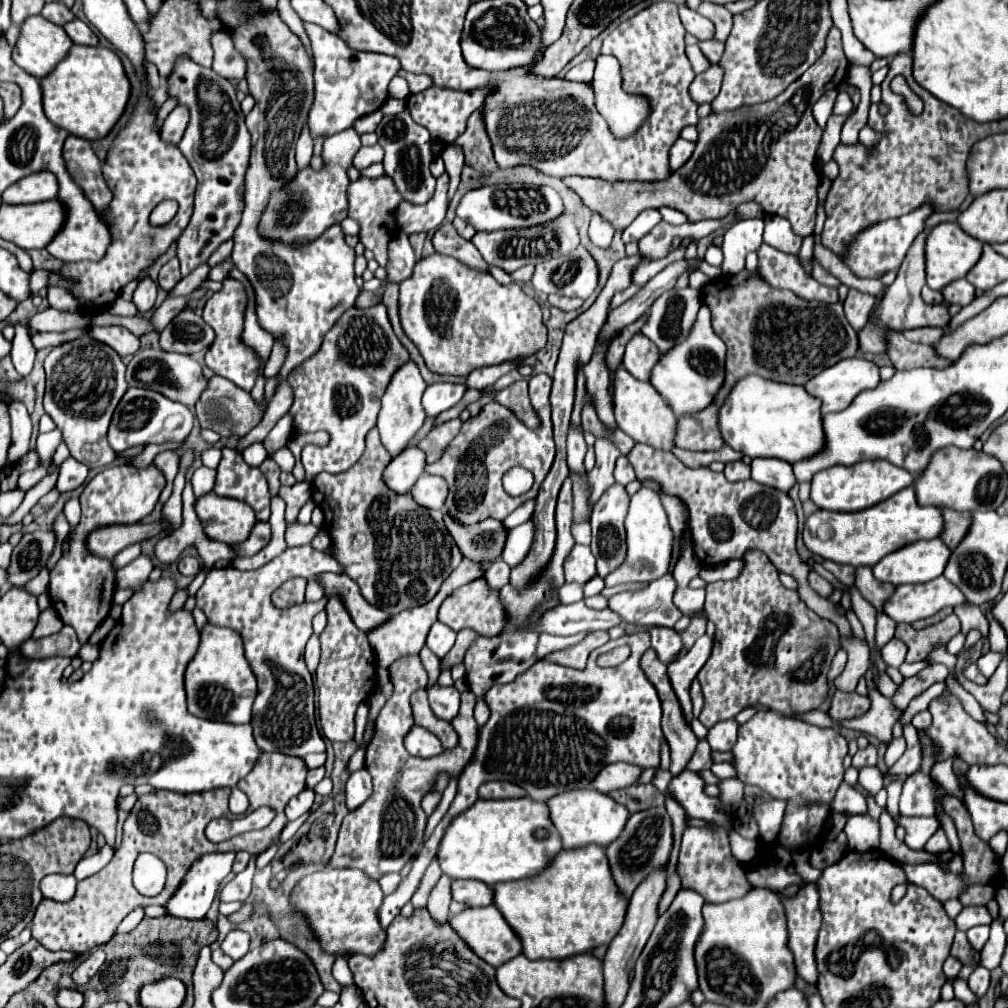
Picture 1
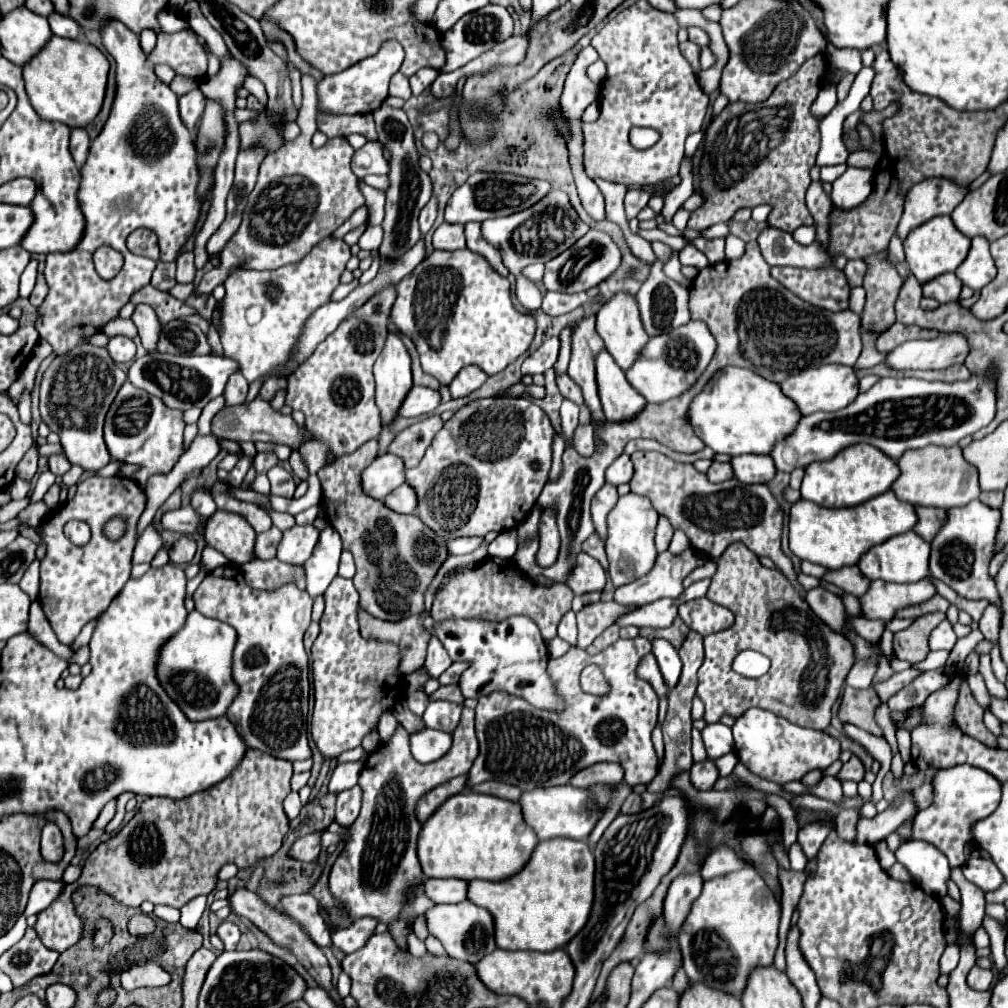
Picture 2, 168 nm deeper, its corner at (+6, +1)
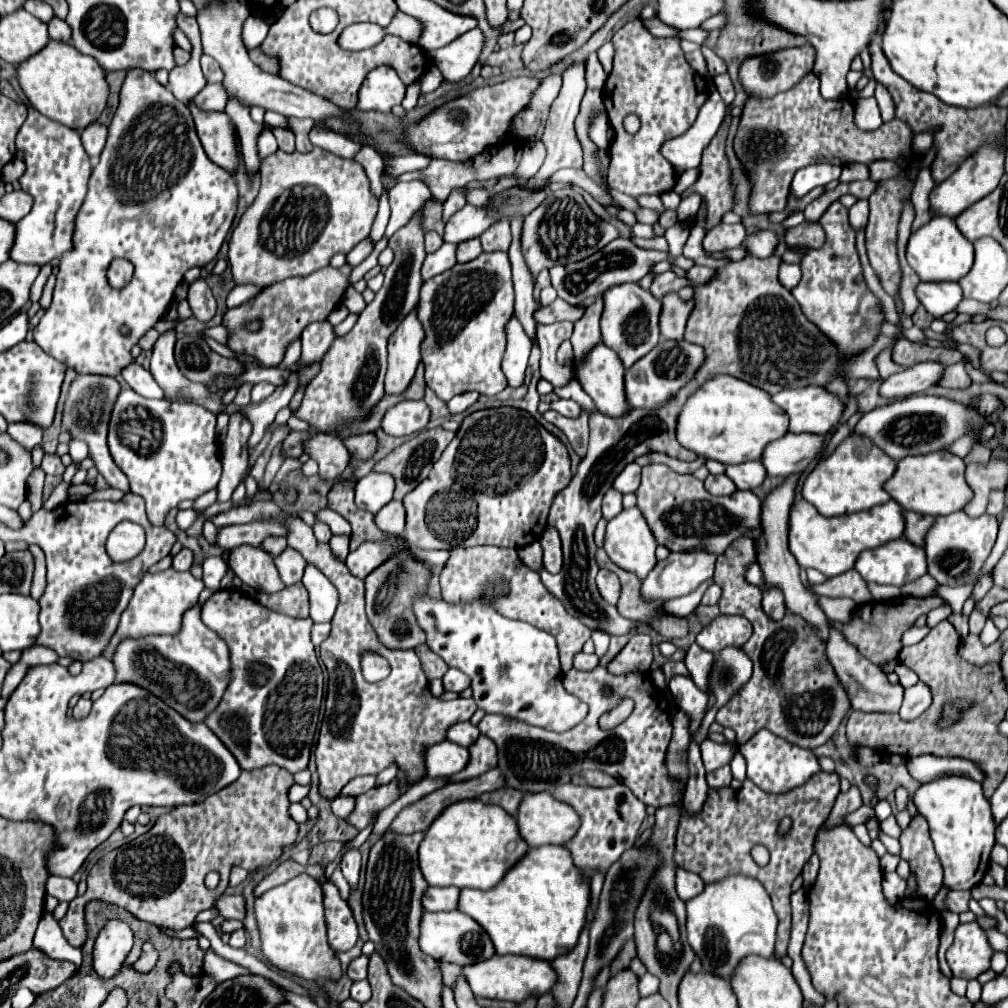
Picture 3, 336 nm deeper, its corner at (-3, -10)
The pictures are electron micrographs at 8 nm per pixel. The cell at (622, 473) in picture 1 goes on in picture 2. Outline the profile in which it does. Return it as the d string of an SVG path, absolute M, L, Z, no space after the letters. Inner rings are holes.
M621 454L605 472L605 482L619 486L623 482L629 482L633 478L633 464L629 454Z

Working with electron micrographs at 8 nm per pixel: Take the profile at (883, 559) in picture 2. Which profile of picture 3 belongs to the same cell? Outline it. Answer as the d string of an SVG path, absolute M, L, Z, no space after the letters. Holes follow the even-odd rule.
M904 537L882 547L864 551L854 569L868 581L880 585L902 587L928 573L928 563L922 547L908 543Z

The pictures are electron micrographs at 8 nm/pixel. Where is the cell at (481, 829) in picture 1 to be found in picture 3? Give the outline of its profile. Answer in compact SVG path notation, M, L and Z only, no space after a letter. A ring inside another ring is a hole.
M468 799L452 803L448 809L442 811L442 815L430 825L430 829L424 835L424 841L418 849L420 869L424 879L430 885L436 887L472 887L472 889L492 889L496 887L504 875L528 853L528 843L518 835L518 823L512 815L508 815L502 807L492 807L482 803L480 799Z

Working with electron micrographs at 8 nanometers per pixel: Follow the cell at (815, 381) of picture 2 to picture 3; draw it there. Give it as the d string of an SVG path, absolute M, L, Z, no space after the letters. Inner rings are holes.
M798 387L782 389L772 395L772 401L790 417L792 433L828 433L844 415L844 399L836 399L826 387Z

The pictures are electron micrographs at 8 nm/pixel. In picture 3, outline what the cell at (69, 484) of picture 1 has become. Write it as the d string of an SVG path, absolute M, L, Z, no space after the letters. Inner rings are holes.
M44 455L42 469L46 475L64 475L64 471L66 471L66 467L62 465L58 455Z

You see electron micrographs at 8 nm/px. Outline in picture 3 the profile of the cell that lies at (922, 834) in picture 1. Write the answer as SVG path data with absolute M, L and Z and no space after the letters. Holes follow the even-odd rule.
M964 775L942 777L922 785L914 793L914 803L928 817L930 837L944 869L944 885L950 889L972 889L978 885L986 875L996 831L992 807L982 791L982 783Z

